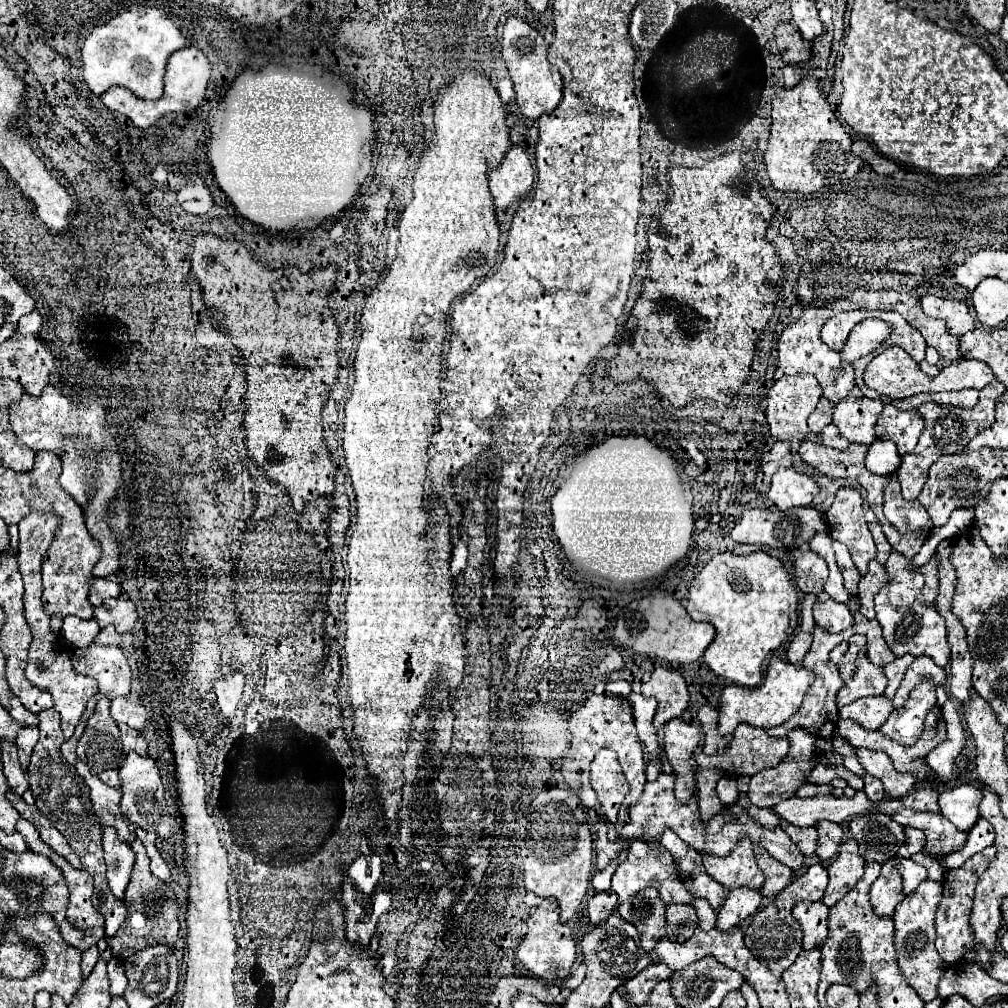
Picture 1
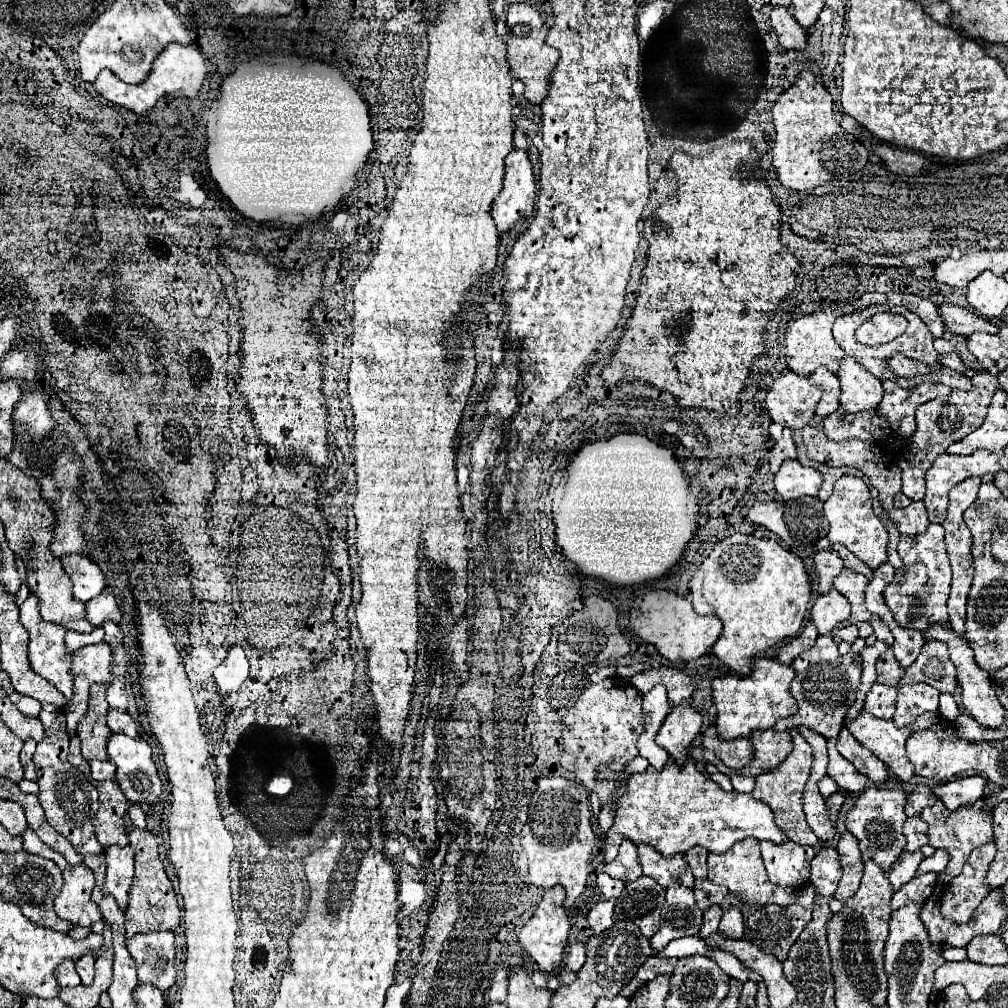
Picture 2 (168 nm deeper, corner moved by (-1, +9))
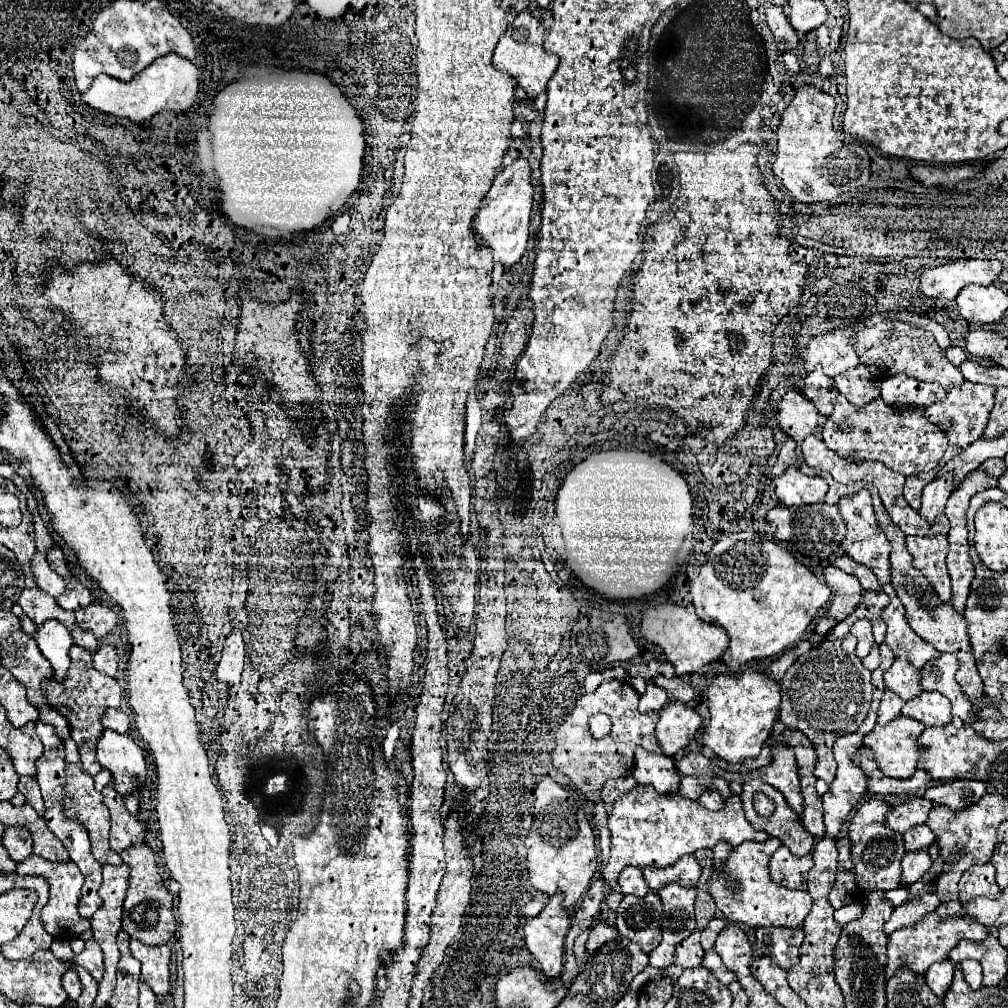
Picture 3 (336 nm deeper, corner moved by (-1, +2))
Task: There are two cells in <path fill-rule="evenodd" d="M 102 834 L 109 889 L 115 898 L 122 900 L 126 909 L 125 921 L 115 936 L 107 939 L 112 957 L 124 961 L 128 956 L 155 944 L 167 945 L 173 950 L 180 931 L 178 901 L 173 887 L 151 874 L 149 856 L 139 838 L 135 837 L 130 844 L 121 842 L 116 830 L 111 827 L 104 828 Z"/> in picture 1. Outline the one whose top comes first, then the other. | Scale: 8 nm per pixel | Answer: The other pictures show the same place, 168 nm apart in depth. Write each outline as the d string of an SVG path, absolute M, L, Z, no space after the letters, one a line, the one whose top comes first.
M104 828L102 834L104 865L106 865L109 889L115 898L122 900L130 882L135 853L128 843L119 840L113 828Z
M136 838L129 844L135 853L135 863L131 872L130 882L127 885L125 895L122 899L125 904L126 917L123 924L107 943L110 946L112 957L120 961L140 952L145 947L155 944L170 946L172 950L179 939L178 901L175 891L170 884L166 884L155 875L151 874L149 856L145 851L141 840Z

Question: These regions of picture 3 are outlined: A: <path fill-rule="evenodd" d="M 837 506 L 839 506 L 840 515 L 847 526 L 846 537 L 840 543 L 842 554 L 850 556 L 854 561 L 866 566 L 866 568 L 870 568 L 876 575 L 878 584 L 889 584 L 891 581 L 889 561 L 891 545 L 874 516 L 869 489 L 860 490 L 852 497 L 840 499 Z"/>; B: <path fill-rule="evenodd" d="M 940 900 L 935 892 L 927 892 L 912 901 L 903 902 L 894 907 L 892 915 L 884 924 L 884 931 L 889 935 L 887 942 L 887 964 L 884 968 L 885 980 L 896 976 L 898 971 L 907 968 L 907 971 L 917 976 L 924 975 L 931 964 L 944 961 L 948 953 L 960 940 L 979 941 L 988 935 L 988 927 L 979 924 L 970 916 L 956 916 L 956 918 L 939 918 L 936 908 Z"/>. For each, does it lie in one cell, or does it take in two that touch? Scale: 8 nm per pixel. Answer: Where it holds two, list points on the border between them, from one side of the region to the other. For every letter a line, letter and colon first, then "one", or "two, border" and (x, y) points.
A: one
B: two, border (934, 911), (929, 911), (916, 924), (900, 927), (888, 934)

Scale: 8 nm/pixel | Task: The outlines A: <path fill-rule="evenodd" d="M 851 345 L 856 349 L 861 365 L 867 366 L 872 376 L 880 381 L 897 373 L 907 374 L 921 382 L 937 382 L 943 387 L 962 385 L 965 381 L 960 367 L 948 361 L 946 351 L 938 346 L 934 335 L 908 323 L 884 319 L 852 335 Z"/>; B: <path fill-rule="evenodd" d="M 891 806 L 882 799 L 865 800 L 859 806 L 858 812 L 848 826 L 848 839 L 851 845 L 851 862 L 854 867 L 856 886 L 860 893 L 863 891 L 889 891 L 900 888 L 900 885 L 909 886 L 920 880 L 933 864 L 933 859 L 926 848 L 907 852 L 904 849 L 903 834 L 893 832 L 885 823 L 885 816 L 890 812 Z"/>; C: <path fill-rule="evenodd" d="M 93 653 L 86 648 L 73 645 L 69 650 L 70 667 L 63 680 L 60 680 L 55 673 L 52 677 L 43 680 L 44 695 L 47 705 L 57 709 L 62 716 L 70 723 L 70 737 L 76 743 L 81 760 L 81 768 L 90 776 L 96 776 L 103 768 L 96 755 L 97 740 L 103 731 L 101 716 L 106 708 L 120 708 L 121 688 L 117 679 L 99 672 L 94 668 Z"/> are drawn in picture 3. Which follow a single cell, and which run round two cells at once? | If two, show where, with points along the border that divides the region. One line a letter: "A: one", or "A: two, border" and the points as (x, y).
A: one
B: two, border (906, 851), (900, 860), (901, 884)
C: one

